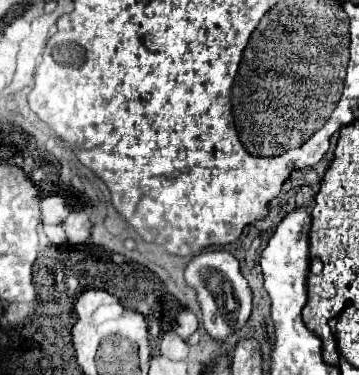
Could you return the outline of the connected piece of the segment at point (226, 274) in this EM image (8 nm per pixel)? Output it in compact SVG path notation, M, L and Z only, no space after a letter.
M211 250L195 256L185 268L185 280L197 292L203 326L211 338L223 340L231 332L243 328L251 314L251 290L239 270L239 260L231 252Z

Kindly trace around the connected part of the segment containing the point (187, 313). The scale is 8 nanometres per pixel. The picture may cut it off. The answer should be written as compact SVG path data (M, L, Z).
M183 310L179 316L177 316L177 328L175 332L181 336L181 338L189 338L195 330L197 330L197 316L191 312L191 310Z

